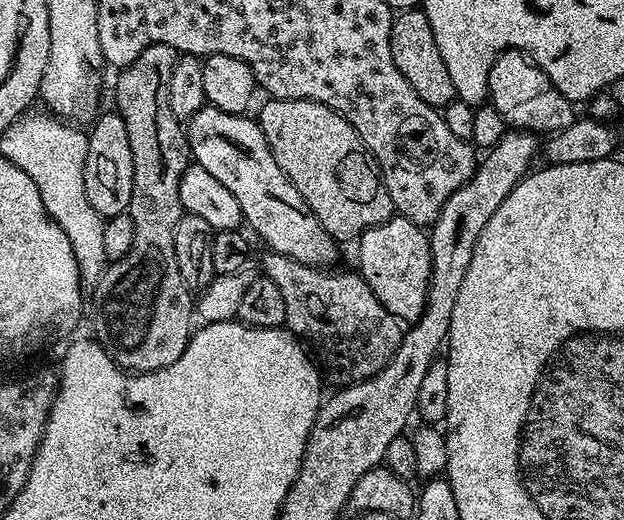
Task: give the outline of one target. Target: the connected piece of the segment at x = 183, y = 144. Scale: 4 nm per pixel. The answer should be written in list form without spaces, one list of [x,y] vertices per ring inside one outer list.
[[[152,44],[135,58],[133,64],[120,69],[117,80],[115,110],[127,122],[127,138],[131,138],[131,158],[135,166],[135,182],[131,190],[129,217],[135,222],[135,242],[123,258],[112,261],[97,283],[97,313],[93,328],[97,343],[107,350],[110,358],[129,374],[154,372],[171,366],[189,344],[191,329],[195,324],[195,296],[179,274],[175,258],[175,226],[179,226],[183,209],[179,202],[179,182],[191,166],[191,153],[186,129],[182,121],[171,114],[167,90],[171,90],[171,72],[175,70],[178,52],[171,46]]]

